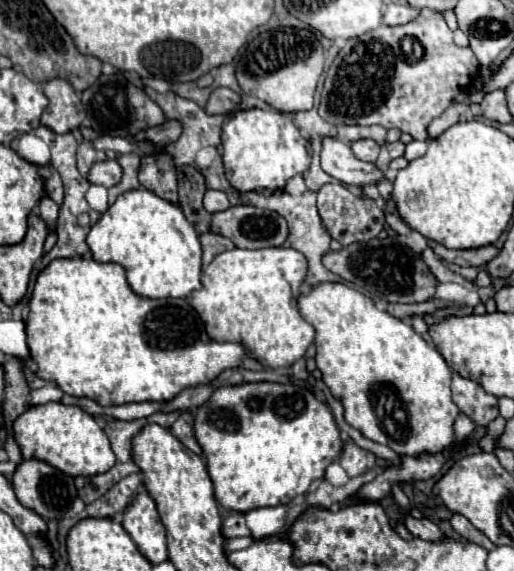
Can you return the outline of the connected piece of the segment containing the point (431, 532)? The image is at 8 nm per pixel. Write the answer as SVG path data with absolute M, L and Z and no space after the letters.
M406 514L402 520L404 520L404 526L406 526L416 538L422 538L422 540L440 540L440 538L444 538L444 534L440 532L440 528L438 528L434 522L430 522L428 518L416 520L416 518L412 518L410 514Z

